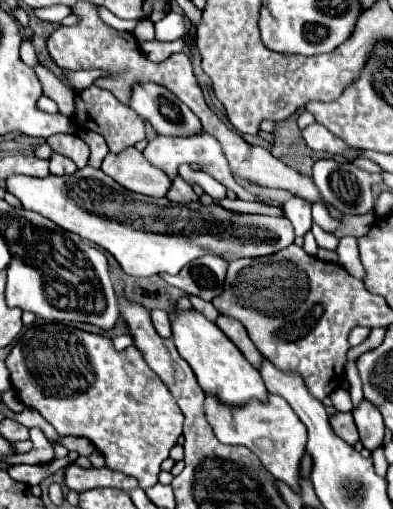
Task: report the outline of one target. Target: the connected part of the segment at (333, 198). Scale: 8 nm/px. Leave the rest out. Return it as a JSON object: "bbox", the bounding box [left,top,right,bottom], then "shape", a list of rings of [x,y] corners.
{"bbox":[312,158,374,214],"shape":[[[322,158],[312,166],[312,180],[318,186],[326,204],[336,206],[344,214],[366,214],[374,208],[374,198],[370,192],[372,174],[358,170],[352,162],[338,162],[334,158]]]}

